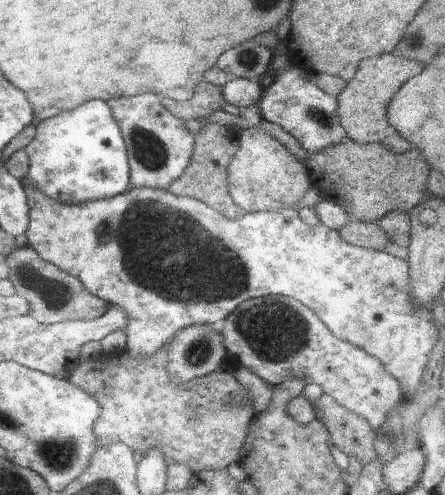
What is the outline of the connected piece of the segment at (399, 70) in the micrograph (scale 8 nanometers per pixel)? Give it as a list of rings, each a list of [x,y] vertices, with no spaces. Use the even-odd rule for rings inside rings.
[[[382,55],[382,57],[370,57],[360,61],[358,73],[354,75],[356,83],[348,83],[338,97],[338,117],[348,137],[352,137],[358,143],[384,143],[394,153],[404,153],[408,149],[408,141],[404,141],[388,125],[386,107],[390,99],[396,95],[396,89],[400,89],[404,81],[420,73],[420,69],[424,69],[424,63],[420,65],[418,61],[408,61],[396,55]]]

